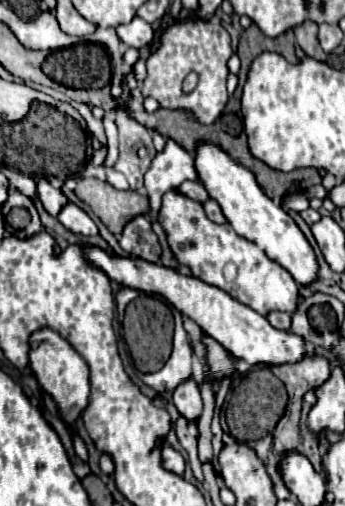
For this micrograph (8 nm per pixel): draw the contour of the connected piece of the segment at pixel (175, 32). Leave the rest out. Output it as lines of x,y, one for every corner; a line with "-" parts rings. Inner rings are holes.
198,18
176,20
160,34
158,60
162,64
156,64
156,52
150,54
150,58
146,60
148,78
144,80
142,96
152,96
154,100
158,100
160,108
186,110
200,124
212,124
220,118
228,102
226,80
230,74
228,60
232,54
234,50
230,46
230,34
222,24
212,20
198,20
-
190,72
198,72
198,84
190,94
184,94
182,80

